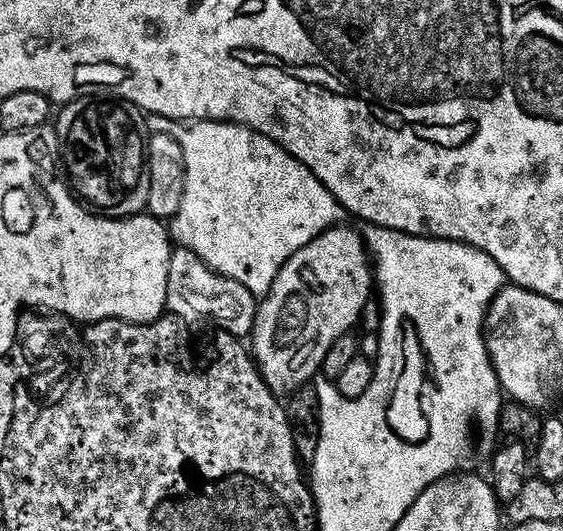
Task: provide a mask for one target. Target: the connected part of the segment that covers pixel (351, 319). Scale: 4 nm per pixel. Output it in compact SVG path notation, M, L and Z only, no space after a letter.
M345 226L332 227L299 249L299 253L283 265L269 294L260 300L251 336L251 354L269 390L278 397L288 397L318 378L327 353L339 338L350 334L360 324L363 309L371 301L369 294L374 294L375 264L362 232Z

